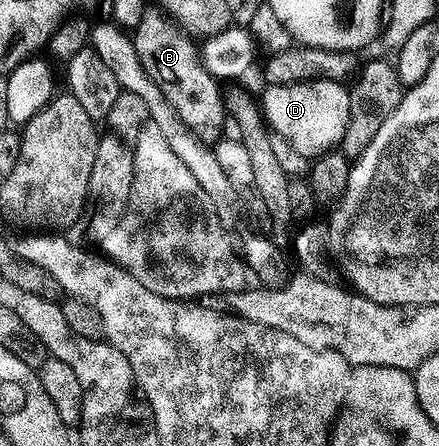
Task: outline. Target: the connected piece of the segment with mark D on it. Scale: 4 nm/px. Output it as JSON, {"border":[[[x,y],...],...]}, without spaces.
{"border":[[[313,80],[296,86],[266,86],[260,107],[273,135],[282,136],[300,154],[311,158],[325,156],[339,147],[348,126],[350,88],[327,80]]]}

